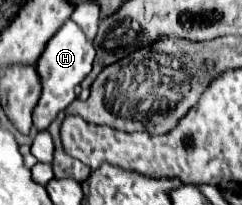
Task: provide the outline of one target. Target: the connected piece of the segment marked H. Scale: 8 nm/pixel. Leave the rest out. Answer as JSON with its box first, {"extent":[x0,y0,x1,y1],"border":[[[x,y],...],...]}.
{"extent":[33,21,95,131],"border":[[[67,21],[47,43],[41,59],[37,61],[37,71],[41,75],[43,83],[43,95],[33,111],[33,125],[37,131],[45,131],[51,121],[57,117],[59,111],[63,111],[73,99],[75,99],[75,85],[79,85],[89,73],[91,73],[91,63],[95,59],[95,47],[93,41],[89,41],[83,33],[83,29],[75,21]]]}

